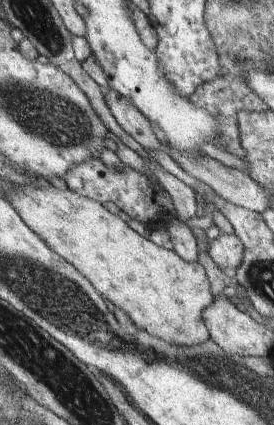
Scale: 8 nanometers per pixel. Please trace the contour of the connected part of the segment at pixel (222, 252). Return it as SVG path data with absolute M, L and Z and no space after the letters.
M224 234L210 242L207 252L218 268L235 269L243 261L245 247L235 235Z

